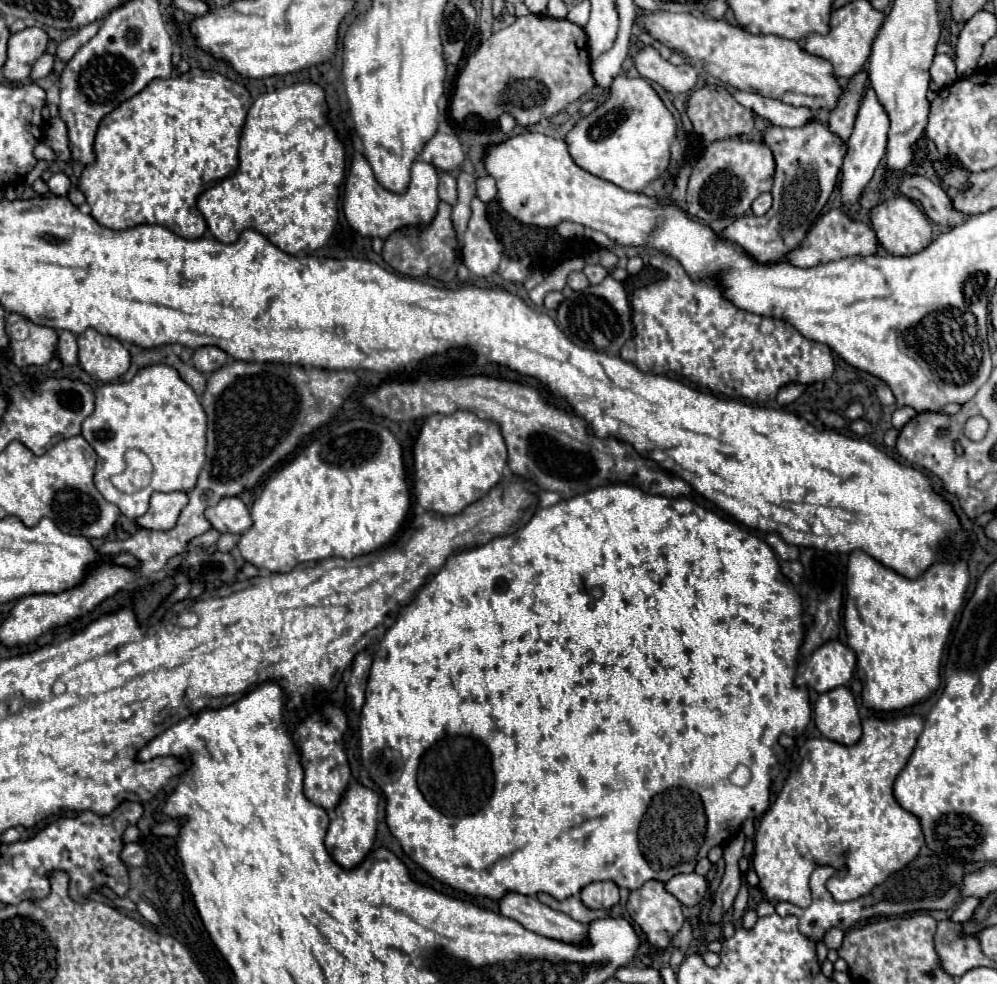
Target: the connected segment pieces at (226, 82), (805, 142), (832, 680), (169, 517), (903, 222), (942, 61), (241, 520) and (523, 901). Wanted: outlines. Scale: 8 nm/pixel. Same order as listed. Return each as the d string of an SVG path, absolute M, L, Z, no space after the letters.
M189 69L179 77L153 79L141 93L123 101L99 123L95 137L97 161L85 167L80 177L78 187L85 193L95 221L109 229L157 223L185 239L203 237L207 223L197 209L197 197L239 167L239 137L249 107L251 97L243 85L201 69Z
M815 119L799 129L769 127L763 139L775 155L775 183L773 183L773 207L763 217L739 217L727 225L719 239L739 245L757 263L789 263L787 255L801 247L807 231L813 227L815 217L821 213L829 195L835 189L839 167L843 163L847 147L837 135L831 135L821 119Z
M831 639L817 647L803 663L803 673L797 675L795 685L807 683L817 693L827 693L835 687L847 685L855 671L855 651L845 643Z
M153 493L151 495L151 507L145 515L137 519L137 523L145 529L155 529L155 531L169 531L175 527L177 517L181 509L187 505L187 495L185 493Z
M891 197L887 201L881 201L877 207L869 211L869 219L873 231L877 233L879 243L883 245L883 249L887 249L893 255L913 255L923 247L927 247L931 241L931 225L927 217L907 197Z
M935 55L933 65L931 65L931 81L937 87L947 87L957 79L955 73L955 63L949 55Z
M223 497L217 505L205 509L205 519L219 533L243 533L251 527L251 515L239 497Z
M507 893L501 901L501 913L525 929L557 939L571 945L589 945L587 925L573 921L569 915L561 911L553 911L551 907L543 905L537 897L527 897L519 893Z

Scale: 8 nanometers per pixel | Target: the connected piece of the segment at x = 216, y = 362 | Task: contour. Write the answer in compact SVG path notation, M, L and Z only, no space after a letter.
M201 347L193 353L193 365L201 373L211 373L227 363L227 353L219 347Z

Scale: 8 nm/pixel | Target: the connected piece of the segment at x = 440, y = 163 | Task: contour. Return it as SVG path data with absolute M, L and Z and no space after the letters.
M437 131L435 137L427 141L427 145L423 147L419 159L435 165L439 171L449 173L449 171L455 171L463 163L465 153L459 139L453 133Z

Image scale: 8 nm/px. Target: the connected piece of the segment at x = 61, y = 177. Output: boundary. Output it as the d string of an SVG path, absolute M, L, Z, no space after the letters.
M55 173L47 181L47 185L49 185L49 191L53 195L67 195L67 191L69 191L69 177L65 173Z

